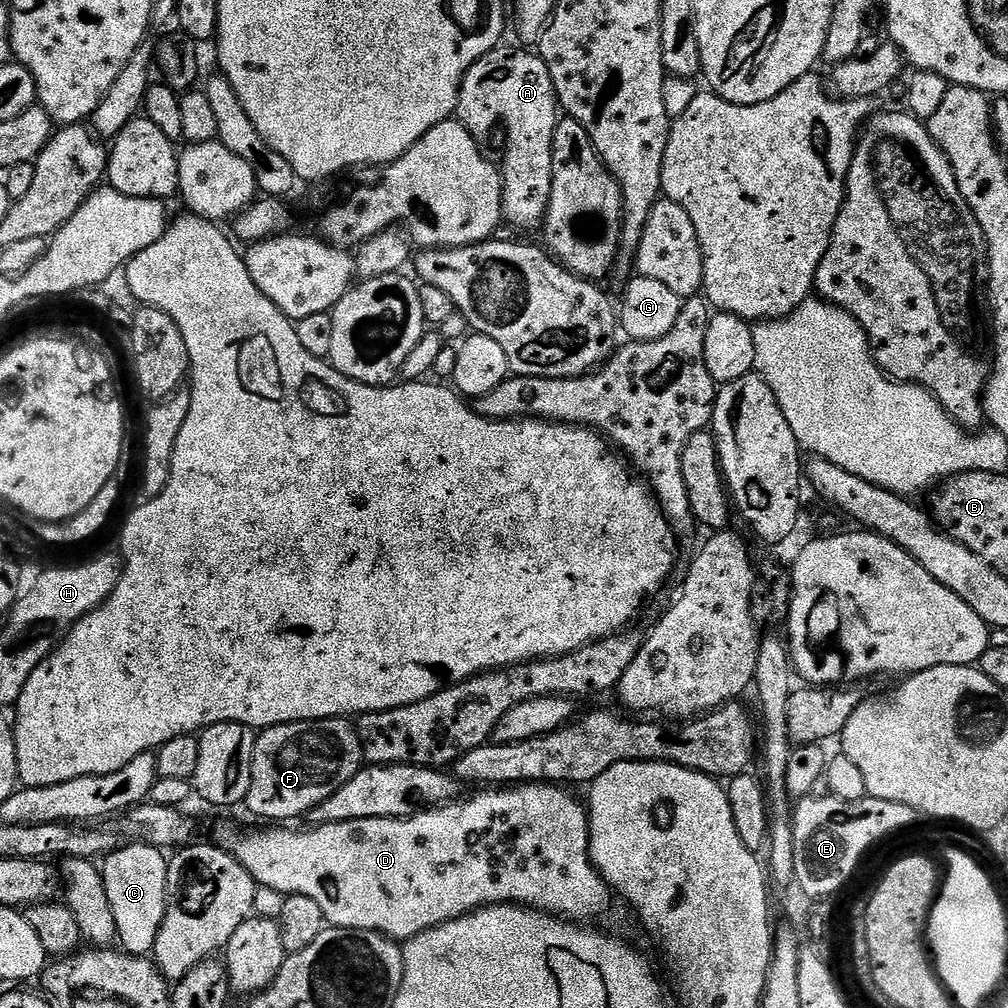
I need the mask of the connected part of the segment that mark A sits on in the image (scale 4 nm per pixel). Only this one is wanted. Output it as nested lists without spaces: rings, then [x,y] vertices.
[[[498,46],[494,51],[487,52],[482,59],[474,62],[474,66],[470,66],[460,87],[455,115],[478,142],[484,142],[492,128],[504,123],[504,164],[499,165],[500,175],[504,177],[500,211],[503,219],[507,223],[509,220],[516,228],[539,229],[548,209],[552,185],[552,143],[558,119],[556,91],[550,82],[546,62],[542,62],[535,51],[504,47]]]

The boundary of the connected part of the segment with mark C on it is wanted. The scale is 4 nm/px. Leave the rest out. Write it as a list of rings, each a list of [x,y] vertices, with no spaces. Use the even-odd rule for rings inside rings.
[[[130,842],[103,857],[100,869],[103,874],[103,885],[106,886],[107,901],[110,902],[110,908],[114,913],[117,941],[121,949],[133,956],[149,955],[155,949],[158,930],[161,928],[162,918],[165,917],[165,892],[168,889],[167,855],[149,844]]]

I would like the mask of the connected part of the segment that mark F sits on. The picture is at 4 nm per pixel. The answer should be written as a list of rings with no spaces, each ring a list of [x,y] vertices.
[[[347,719],[338,720],[303,720],[297,724],[279,724],[273,728],[265,728],[257,735],[256,745],[254,746],[254,758],[252,759],[252,773],[250,774],[250,790],[246,801],[246,808],[249,808],[256,816],[261,816],[264,822],[292,822],[295,816],[303,817],[305,814],[318,807],[323,800],[330,798],[339,784],[350,782],[354,774],[358,774],[362,765],[365,763],[364,751],[360,746],[360,738],[356,734],[355,727]]]

